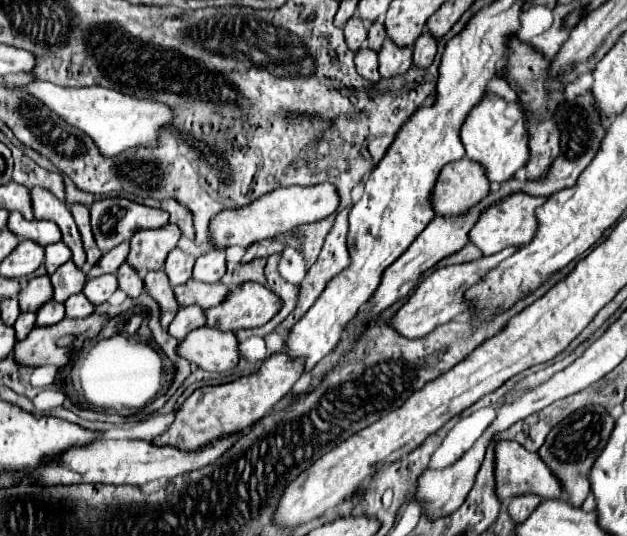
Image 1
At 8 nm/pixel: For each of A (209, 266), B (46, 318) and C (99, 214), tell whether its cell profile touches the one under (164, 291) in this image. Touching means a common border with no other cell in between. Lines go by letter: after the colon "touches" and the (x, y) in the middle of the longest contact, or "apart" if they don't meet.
A: apart
B: apart
C: apart

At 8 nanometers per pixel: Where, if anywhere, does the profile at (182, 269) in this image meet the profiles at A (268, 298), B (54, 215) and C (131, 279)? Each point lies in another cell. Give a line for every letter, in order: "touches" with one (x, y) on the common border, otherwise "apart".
A: apart
B: apart
C: apart

